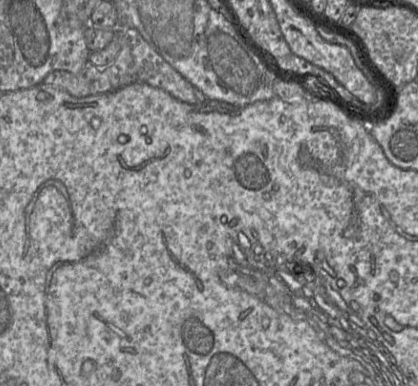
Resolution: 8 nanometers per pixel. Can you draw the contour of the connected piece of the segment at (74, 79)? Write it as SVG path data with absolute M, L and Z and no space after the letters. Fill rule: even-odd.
M135 28L113 30L115 31L115 39L118 39L118 54L111 65L97 67L87 62L77 73L56 70L49 73L43 83L66 91L76 98L109 93L134 83L145 83L162 89L175 99L187 104L197 104L206 101L207 98L203 92L163 59Z

